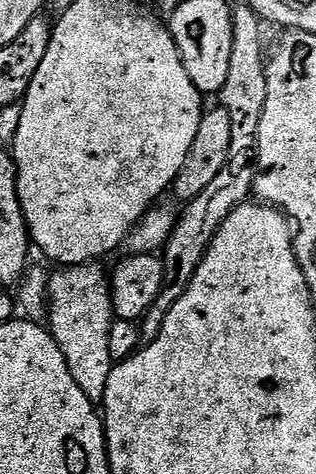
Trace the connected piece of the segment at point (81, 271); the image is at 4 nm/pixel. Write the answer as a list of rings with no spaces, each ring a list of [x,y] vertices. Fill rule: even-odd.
[[[91,262],[89,264],[71,264],[69,266],[59,267],[58,272],[50,272],[46,282],[46,307],[48,309],[48,331],[54,340],[60,346],[60,350],[64,354],[64,362],[68,362],[68,370],[72,374],[72,378],[76,378],[76,386],[80,386],[80,390],[84,390],[84,394],[88,394],[88,398],[95,402],[100,402],[104,398],[104,390],[106,389],[106,375],[110,372],[112,361],[108,354],[108,334],[110,333],[110,325],[115,319],[114,307],[110,305],[110,281],[108,279],[107,269],[101,268],[101,263]]]

